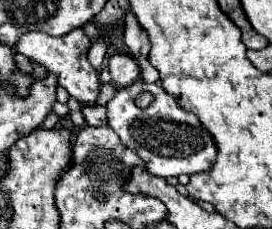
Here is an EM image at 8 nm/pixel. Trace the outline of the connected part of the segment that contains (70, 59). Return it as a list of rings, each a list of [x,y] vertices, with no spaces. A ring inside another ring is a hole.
[[[80,28],[66,36],[60,36],[60,38],[54,38],[54,36],[42,34],[42,32],[28,32],[28,34],[22,34],[22,38],[16,44],[16,52],[24,54],[26,58],[34,60],[36,64],[44,66],[46,70],[58,74],[60,86],[66,88],[72,98],[76,98],[78,102],[82,102],[90,108],[96,108],[96,100],[98,100],[102,82],[98,78],[98,72],[88,62],[88,54],[86,54],[88,48],[90,48],[90,38]]]

